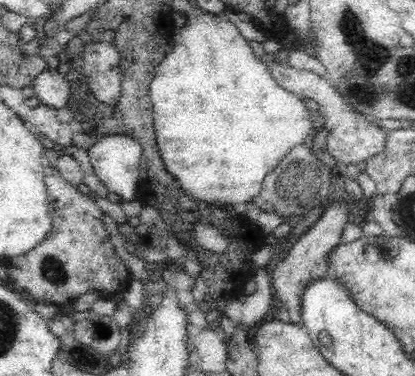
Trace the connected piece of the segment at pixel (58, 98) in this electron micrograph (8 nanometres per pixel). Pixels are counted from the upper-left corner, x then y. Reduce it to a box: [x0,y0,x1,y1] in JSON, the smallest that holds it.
[33,69,68,110]

